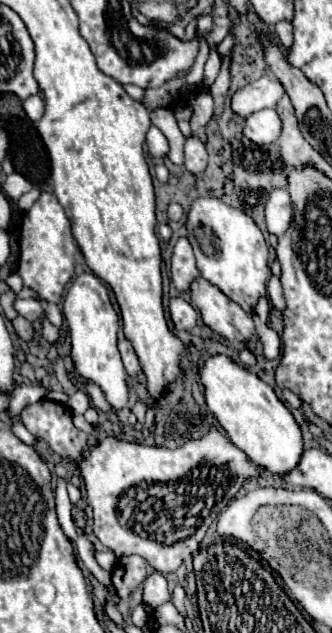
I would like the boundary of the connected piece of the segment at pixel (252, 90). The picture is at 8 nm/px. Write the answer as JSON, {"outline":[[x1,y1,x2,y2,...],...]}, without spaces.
{"outline":[[262,76,260,80,236,90,230,98,230,106,234,114,248,116,262,108,274,108,284,94,284,87,279,80]]}

